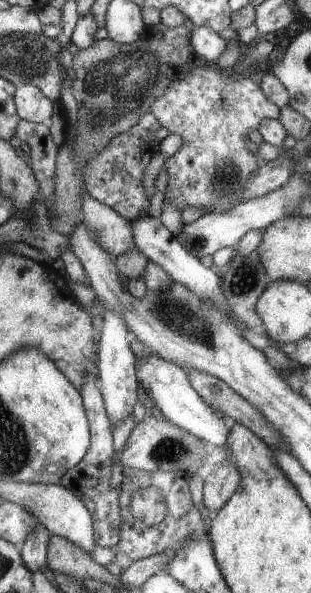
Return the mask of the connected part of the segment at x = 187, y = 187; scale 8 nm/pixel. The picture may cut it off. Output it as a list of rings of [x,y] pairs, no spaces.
[[[210,62],[203,65],[191,65],[187,73],[183,73],[177,81],[171,81],[167,91],[151,105],[150,112],[158,118],[159,125],[166,128],[169,133],[180,135],[182,145],[174,155],[168,157],[163,163],[163,168],[168,174],[168,189],[165,193],[165,201],[177,207],[181,213],[185,207],[201,207],[203,213],[219,215],[225,211],[231,211],[239,201],[239,195],[243,199],[243,185],[251,177],[251,173],[259,171],[257,159],[253,159],[247,143],[249,133],[257,130],[268,119],[277,119],[282,116],[282,109],[271,103],[270,99],[263,93],[261,83],[253,82],[248,73],[237,73],[237,81],[221,75],[215,69],[216,64]]]

